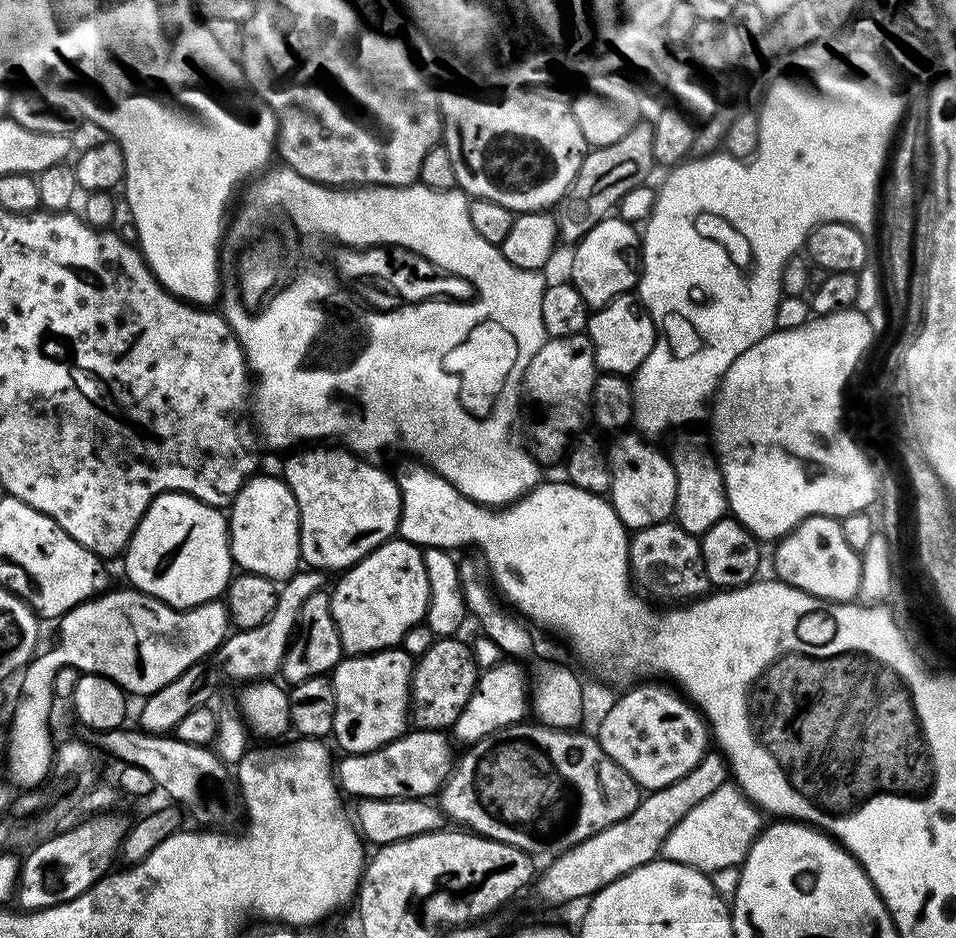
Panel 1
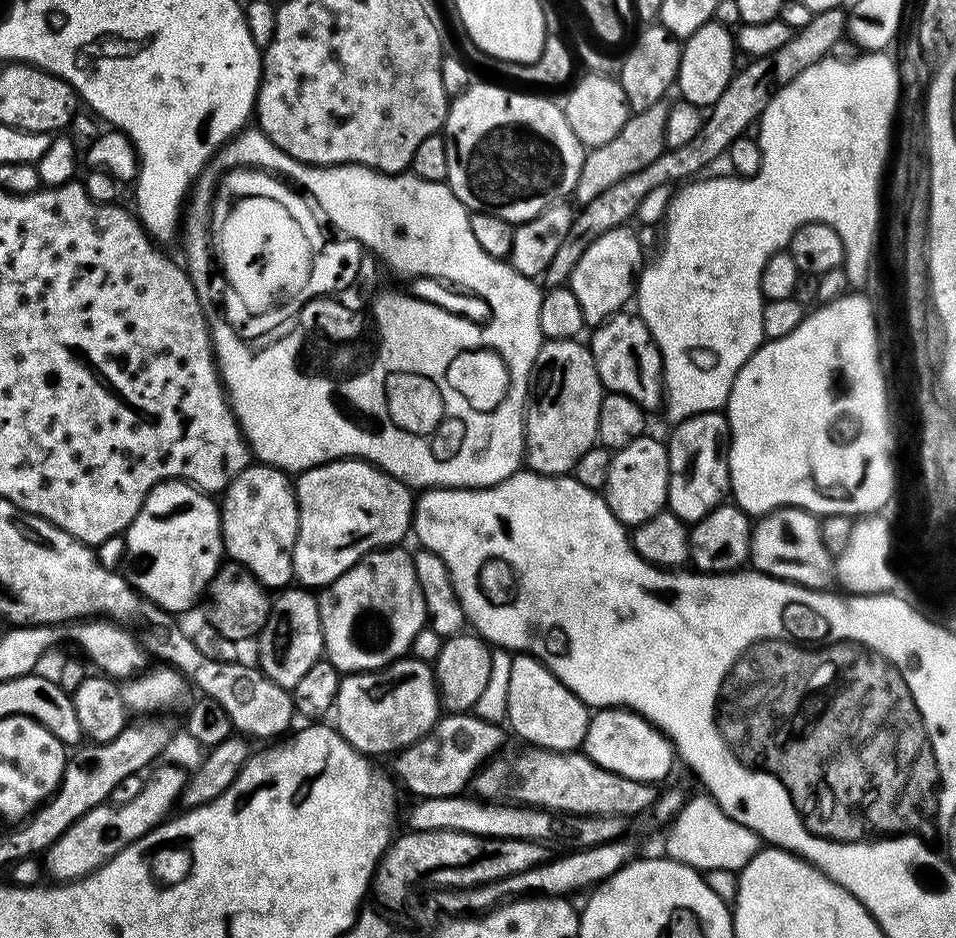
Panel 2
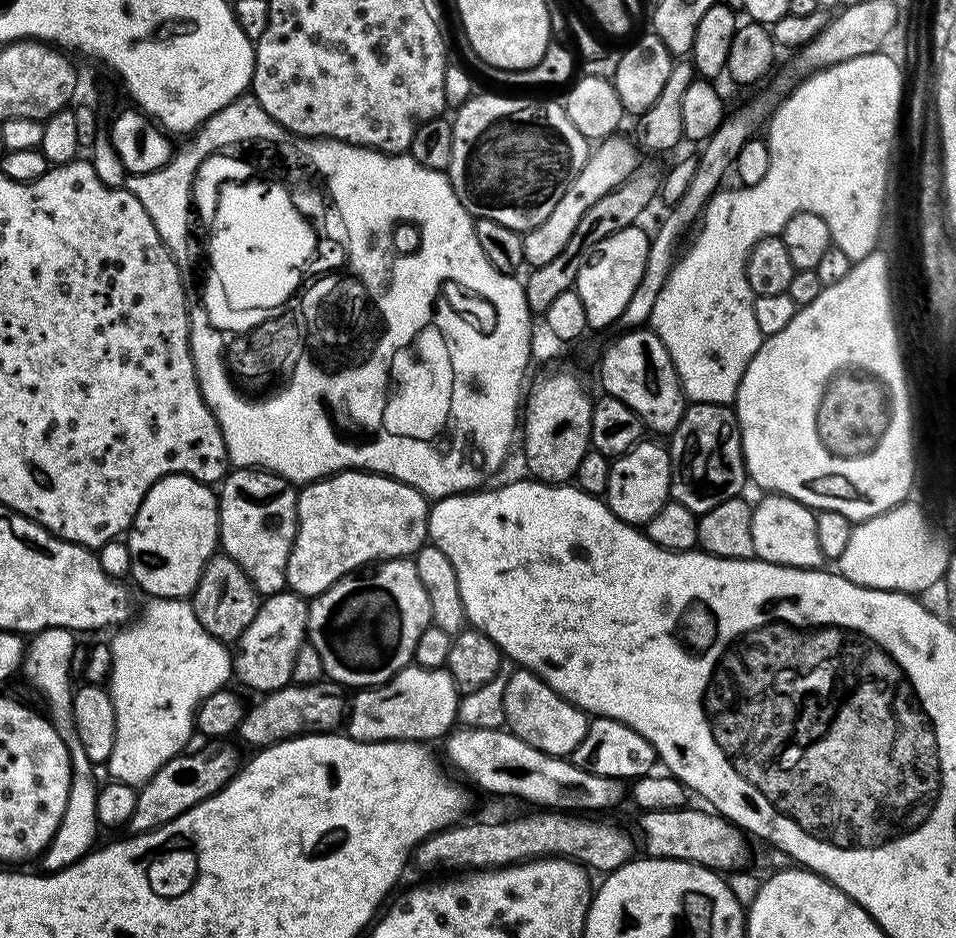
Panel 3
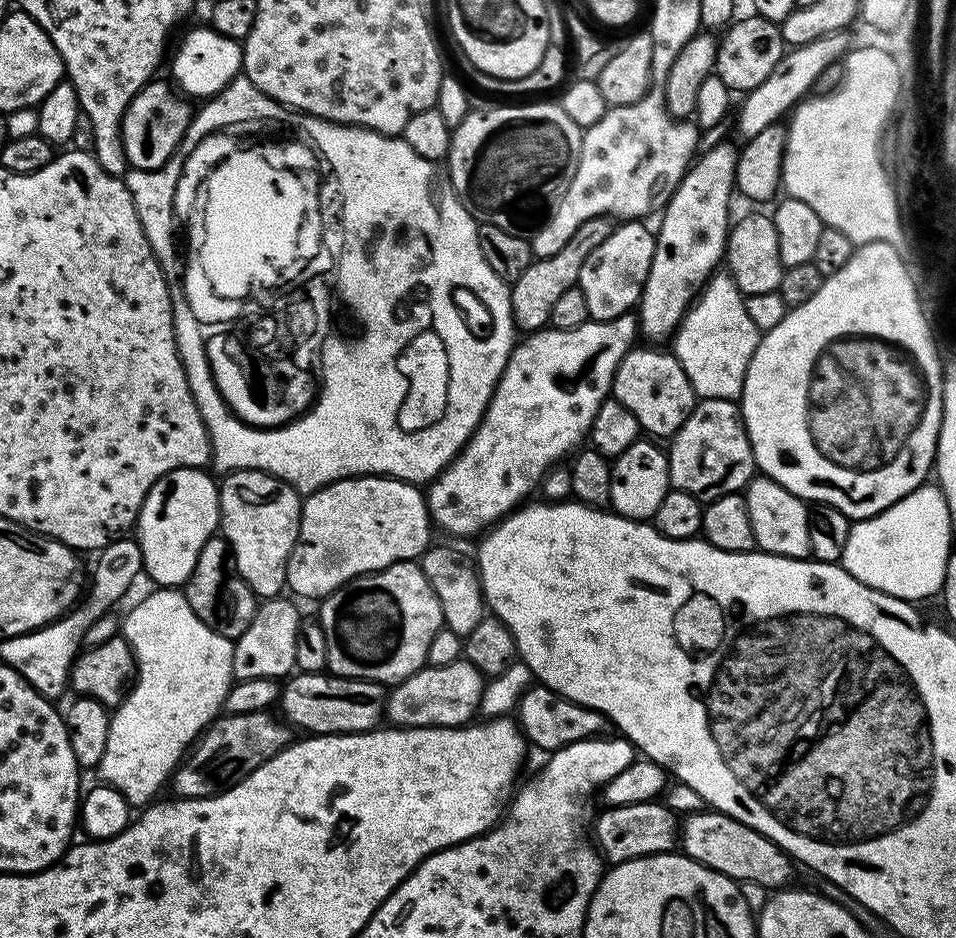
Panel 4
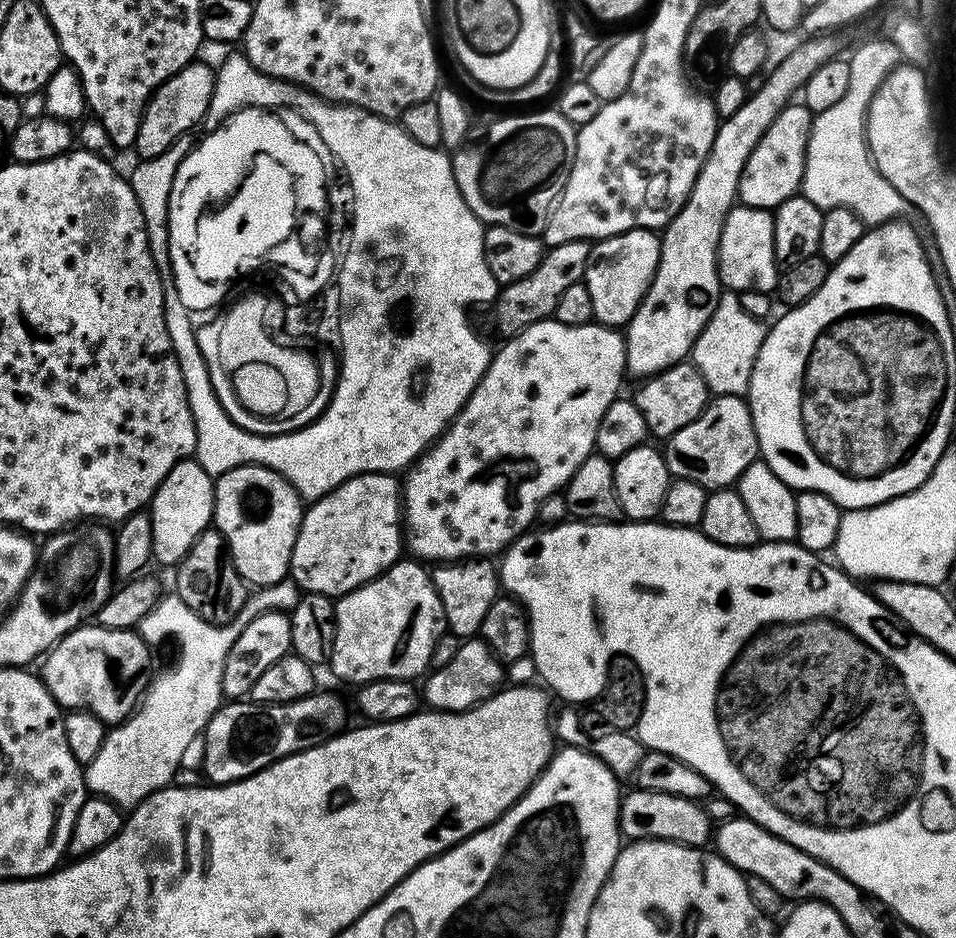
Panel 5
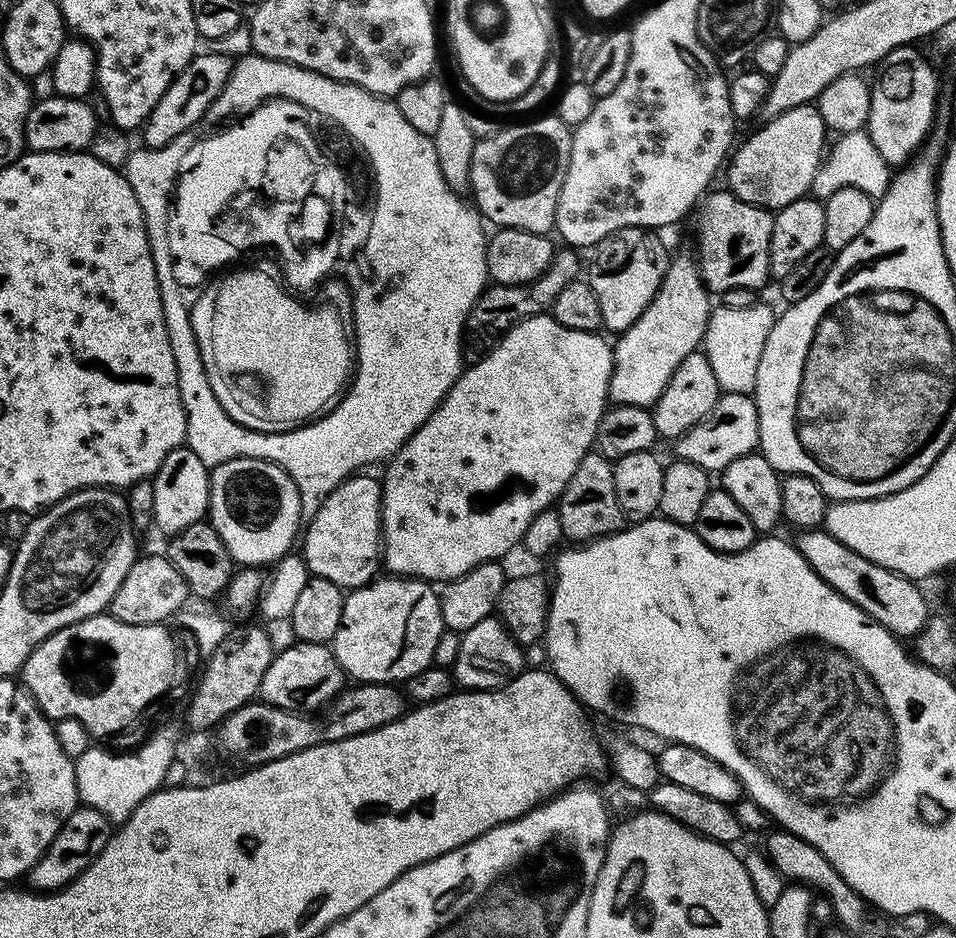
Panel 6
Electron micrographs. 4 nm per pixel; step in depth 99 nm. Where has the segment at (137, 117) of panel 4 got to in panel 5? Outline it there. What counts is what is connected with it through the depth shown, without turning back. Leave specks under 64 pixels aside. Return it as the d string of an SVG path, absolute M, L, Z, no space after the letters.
M193 62L178 70L178 74L162 82L162 86L158 86L158 90L148 99L134 145L134 152L137 152L140 160L149 160L170 150L170 146L177 138L189 135L193 131L191 128L200 119L203 121L207 117L210 94L214 94L216 74L213 65L200 63Z

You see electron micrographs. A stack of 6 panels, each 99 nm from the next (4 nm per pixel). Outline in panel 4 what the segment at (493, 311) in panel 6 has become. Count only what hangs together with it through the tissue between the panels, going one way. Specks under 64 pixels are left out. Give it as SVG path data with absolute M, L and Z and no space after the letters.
M606 216L582 222L582 226L574 230L574 238L570 238L570 242L566 242L566 246L562 246L558 254L533 259L532 264L526 266L522 278L511 281L512 322L519 331L521 328L521 333L531 334L549 327L550 313L554 311L556 300L559 300L564 291L579 285L582 265L586 263L586 258L590 258L591 252L602 246L606 238L610 238L613 227L613 221Z

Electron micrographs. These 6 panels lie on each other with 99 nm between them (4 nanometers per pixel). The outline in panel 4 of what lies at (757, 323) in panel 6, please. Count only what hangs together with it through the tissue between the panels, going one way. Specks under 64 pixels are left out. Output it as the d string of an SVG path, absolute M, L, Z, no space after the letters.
M713 275L705 284L703 292L696 297L692 307L681 320L680 327L674 333L674 355L682 370L686 370L686 378L690 378L697 397L705 400L736 400L744 393L746 370L750 366L754 350L760 345L762 334L754 326L754 322L750 322L750 314L746 314L745 295L740 291L736 281L731 275L720 275Z

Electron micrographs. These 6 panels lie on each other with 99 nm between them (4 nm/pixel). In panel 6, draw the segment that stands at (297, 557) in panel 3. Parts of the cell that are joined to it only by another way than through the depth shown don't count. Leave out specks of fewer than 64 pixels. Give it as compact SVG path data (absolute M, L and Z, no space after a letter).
M353 474L337 486L330 495L322 502L322 506L313 514L307 521L306 527L302 532L302 544L304 540L304 549L302 555L304 557L304 565L308 567L309 573L318 578L326 578L326 582L334 582L339 588L351 590L354 588L363 588L366 584L371 584L374 577L377 575L376 567L379 569L382 564L382 533L380 531L380 503L384 497L382 484L379 479L376 480L372 476L364 476L368 474Z

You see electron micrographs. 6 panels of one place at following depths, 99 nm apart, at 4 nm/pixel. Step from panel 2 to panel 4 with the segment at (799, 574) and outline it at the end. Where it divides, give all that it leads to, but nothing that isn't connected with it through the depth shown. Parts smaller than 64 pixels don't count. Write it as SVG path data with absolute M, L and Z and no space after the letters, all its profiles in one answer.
M763 474L753 476L742 495L746 510L750 510L750 526L759 551L795 560L803 560L811 553L810 508L805 501Z

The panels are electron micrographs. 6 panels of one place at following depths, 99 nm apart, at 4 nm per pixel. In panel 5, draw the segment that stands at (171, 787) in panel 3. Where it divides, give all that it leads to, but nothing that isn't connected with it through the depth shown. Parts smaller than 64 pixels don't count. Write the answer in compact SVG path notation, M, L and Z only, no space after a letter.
M320 691L281 704L253 703L248 698L233 699L233 704L221 703L202 733L204 772L209 785L245 780L290 754L325 744L345 731L349 727L347 706L334 693Z

